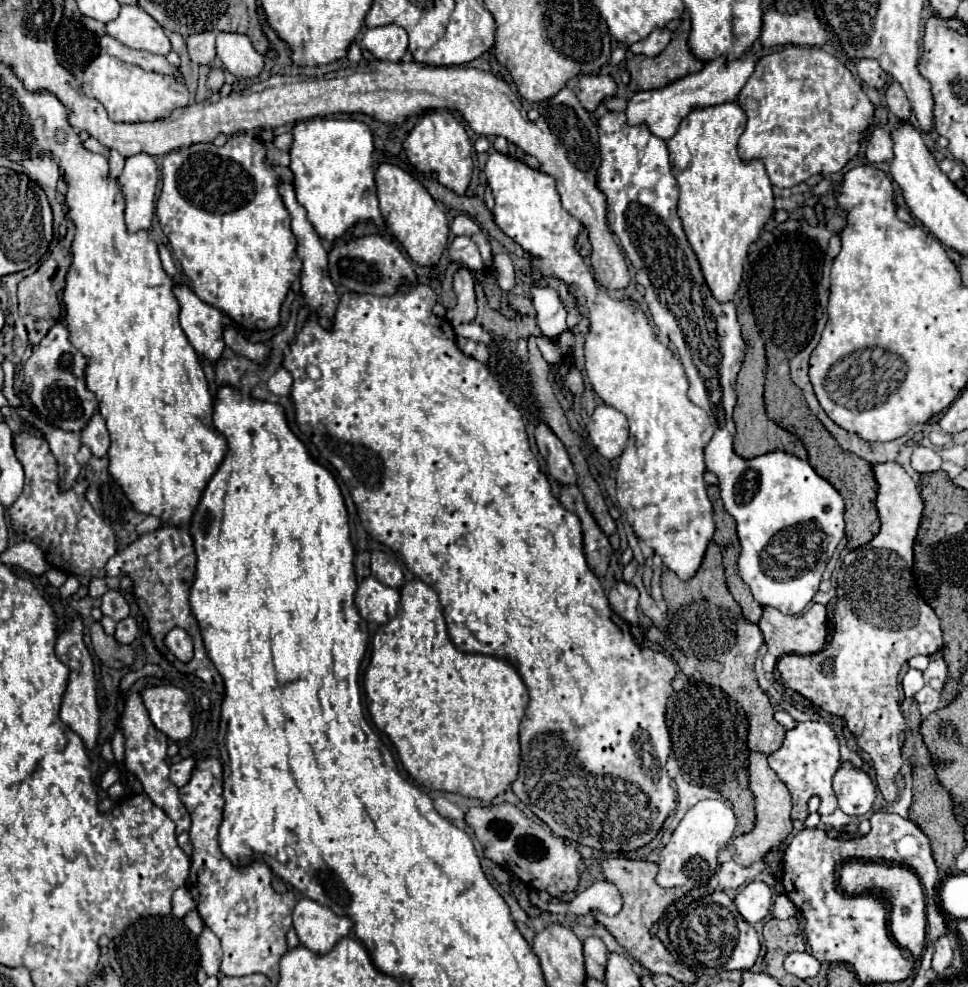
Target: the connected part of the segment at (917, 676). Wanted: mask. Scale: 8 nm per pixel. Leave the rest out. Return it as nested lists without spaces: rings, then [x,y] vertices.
[[[910,668],[910,670],[906,672],[906,676],[902,678],[902,690],[904,690],[904,696],[906,696],[906,698],[912,698],[922,686],[924,686],[922,672]]]

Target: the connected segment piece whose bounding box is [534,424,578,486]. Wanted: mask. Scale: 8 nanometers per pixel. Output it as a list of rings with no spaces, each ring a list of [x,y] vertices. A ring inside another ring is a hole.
[[[538,424],[534,436],[536,436],[536,444],[538,444],[538,450],[540,450],[542,458],[546,458],[546,466],[548,466],[550,476],[560,486],[576,484],[578,476],[576,476],[576,472],[572,468],[568,452],[566,452],[564,444],[552,434],[552,430],[546,424]]]

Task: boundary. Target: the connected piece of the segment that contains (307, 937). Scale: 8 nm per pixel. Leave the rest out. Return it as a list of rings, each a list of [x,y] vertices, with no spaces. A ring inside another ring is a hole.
[[[302,898],[296,904],[292,918],[300,944],[318,954],[332,950],[332,946],[352,930],[350,918],[336,916],[328,906],[322,906],[310,898]]]

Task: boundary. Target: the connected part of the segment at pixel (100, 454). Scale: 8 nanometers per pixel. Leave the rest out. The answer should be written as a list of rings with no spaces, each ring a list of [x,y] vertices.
[[[94,414],[92,420],[88,422],[88,426],[84,428],[84,432],[82,432],[82,444],[88,446],[96,458],[104,458],[108,454],[110,434],[108,434],[106,424],[104,424],[104,420],[102,420],[100,414]]]

